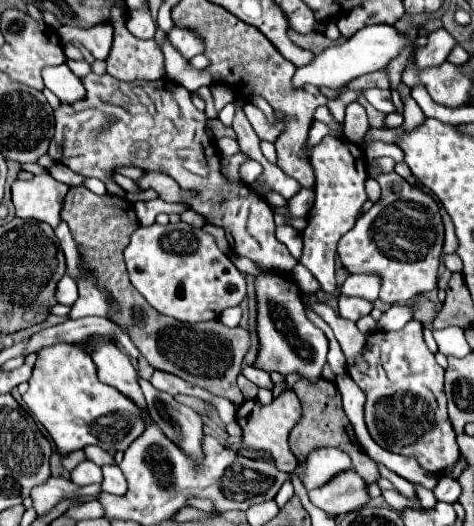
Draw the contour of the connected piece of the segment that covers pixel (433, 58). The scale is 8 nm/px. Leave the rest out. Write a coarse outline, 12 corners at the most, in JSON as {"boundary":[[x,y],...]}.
{"boundary":[[445,30],[429,34],[427,46],[413,50],[417,70],[447,60],[457,40]]}

